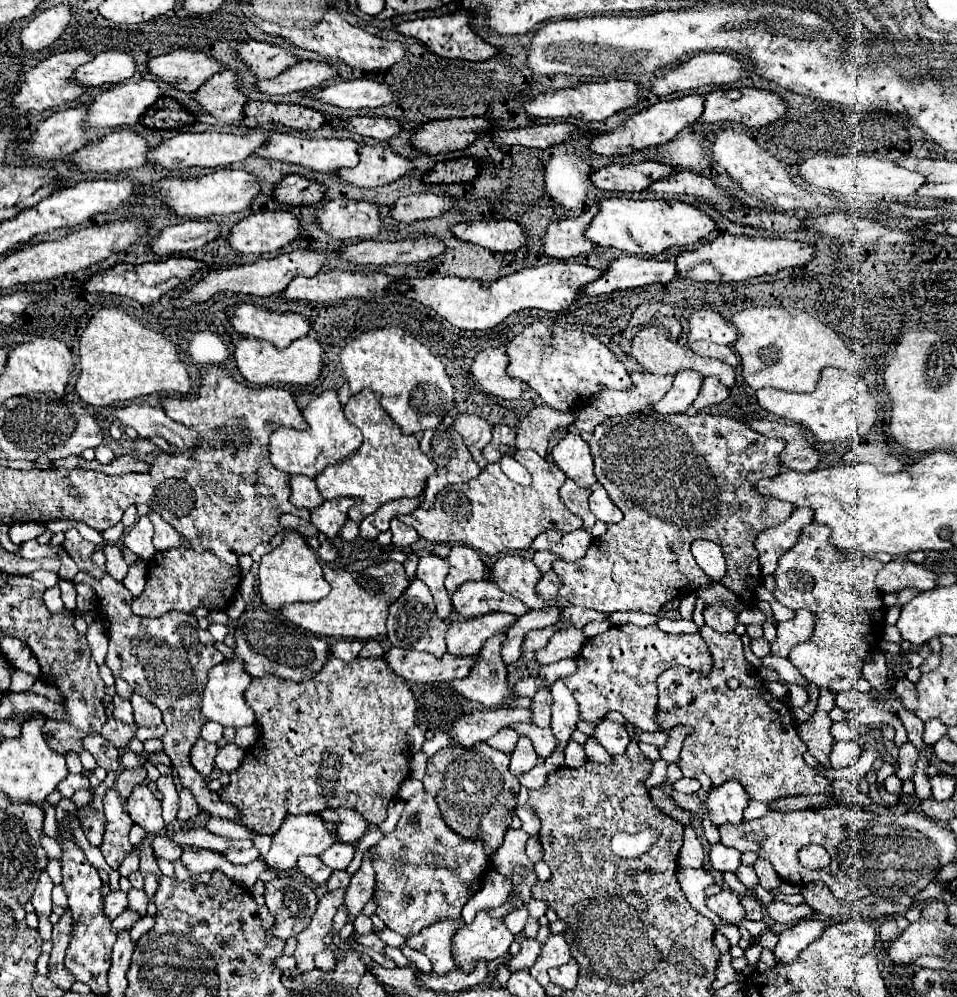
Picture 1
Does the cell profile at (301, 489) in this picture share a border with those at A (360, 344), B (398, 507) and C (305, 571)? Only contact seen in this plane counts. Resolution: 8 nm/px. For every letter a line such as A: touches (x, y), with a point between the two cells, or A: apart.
A: apart
B: apart
C: apart

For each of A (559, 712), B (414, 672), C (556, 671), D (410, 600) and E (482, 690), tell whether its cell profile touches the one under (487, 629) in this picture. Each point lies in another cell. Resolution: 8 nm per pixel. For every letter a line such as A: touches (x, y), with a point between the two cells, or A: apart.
A: apart
B: touches (461, 655)
C: apart
D: touches (446, 634)
E: touches (490, 638)

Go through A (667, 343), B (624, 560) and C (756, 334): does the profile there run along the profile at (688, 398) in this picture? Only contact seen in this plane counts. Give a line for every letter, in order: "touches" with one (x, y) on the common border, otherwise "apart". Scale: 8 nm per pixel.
A: touches (692, 369)
B: touches (667, 413)
C: apart

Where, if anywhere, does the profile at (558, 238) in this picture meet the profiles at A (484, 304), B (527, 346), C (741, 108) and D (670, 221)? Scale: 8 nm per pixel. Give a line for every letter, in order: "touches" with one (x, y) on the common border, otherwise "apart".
A: touches (561, 259)
B: apart
C: apart
D: touches (588, 227)

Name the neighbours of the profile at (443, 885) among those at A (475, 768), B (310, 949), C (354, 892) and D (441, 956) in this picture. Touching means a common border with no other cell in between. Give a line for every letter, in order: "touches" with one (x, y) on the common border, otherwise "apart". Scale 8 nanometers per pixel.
A: touches (452, 828)
B: apart
C: touches (374, 870)
D: touches (432, 923)

